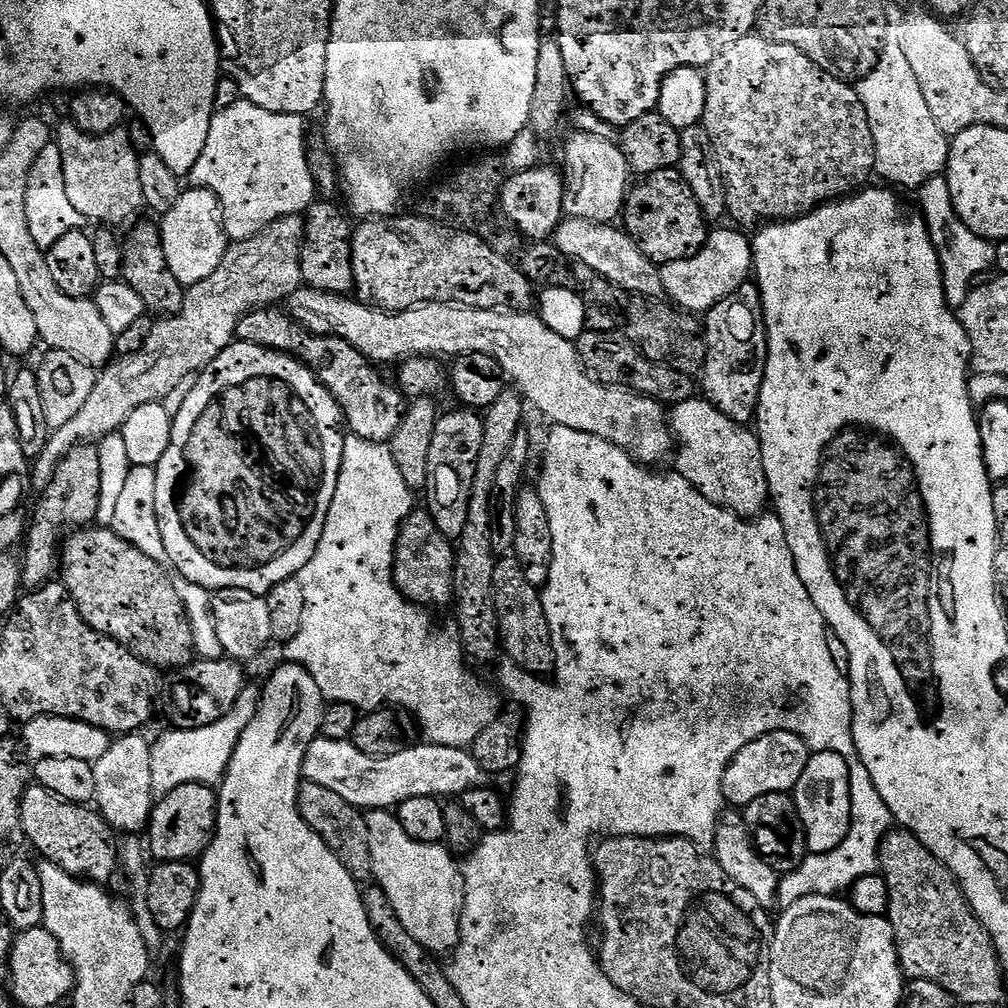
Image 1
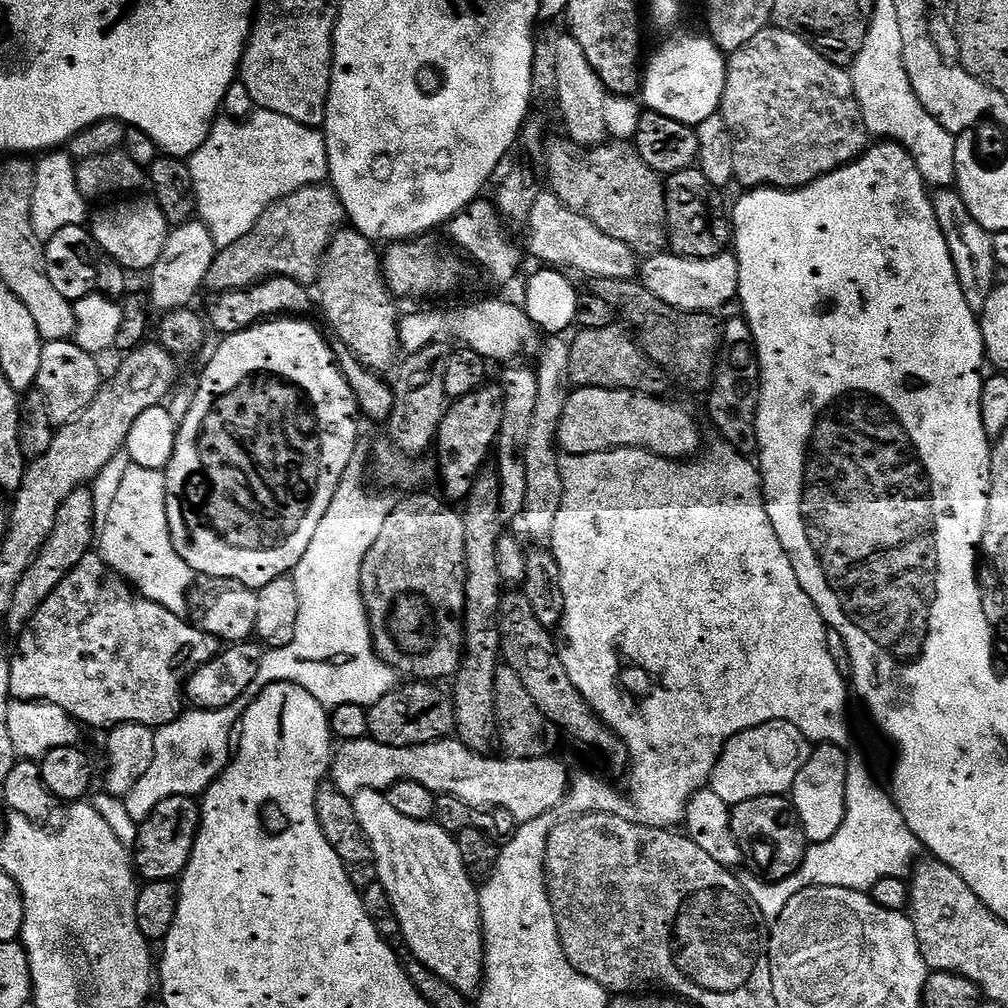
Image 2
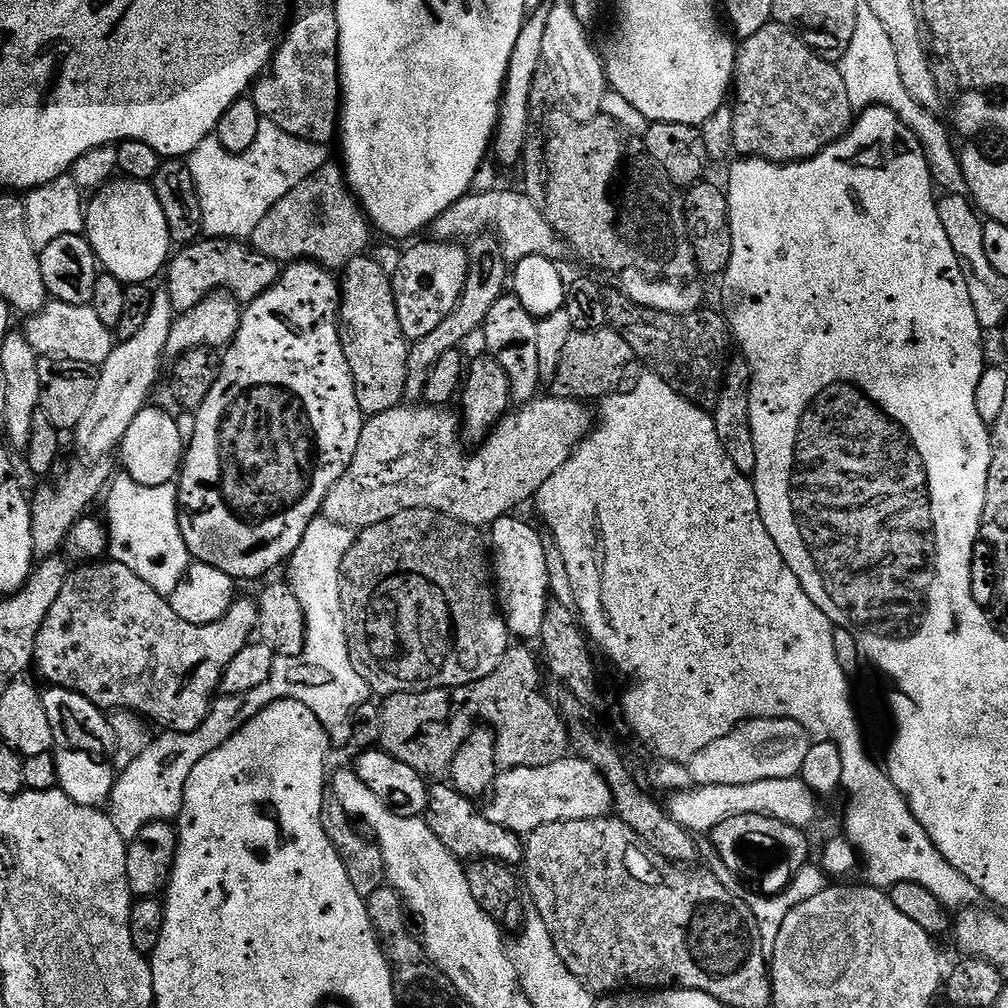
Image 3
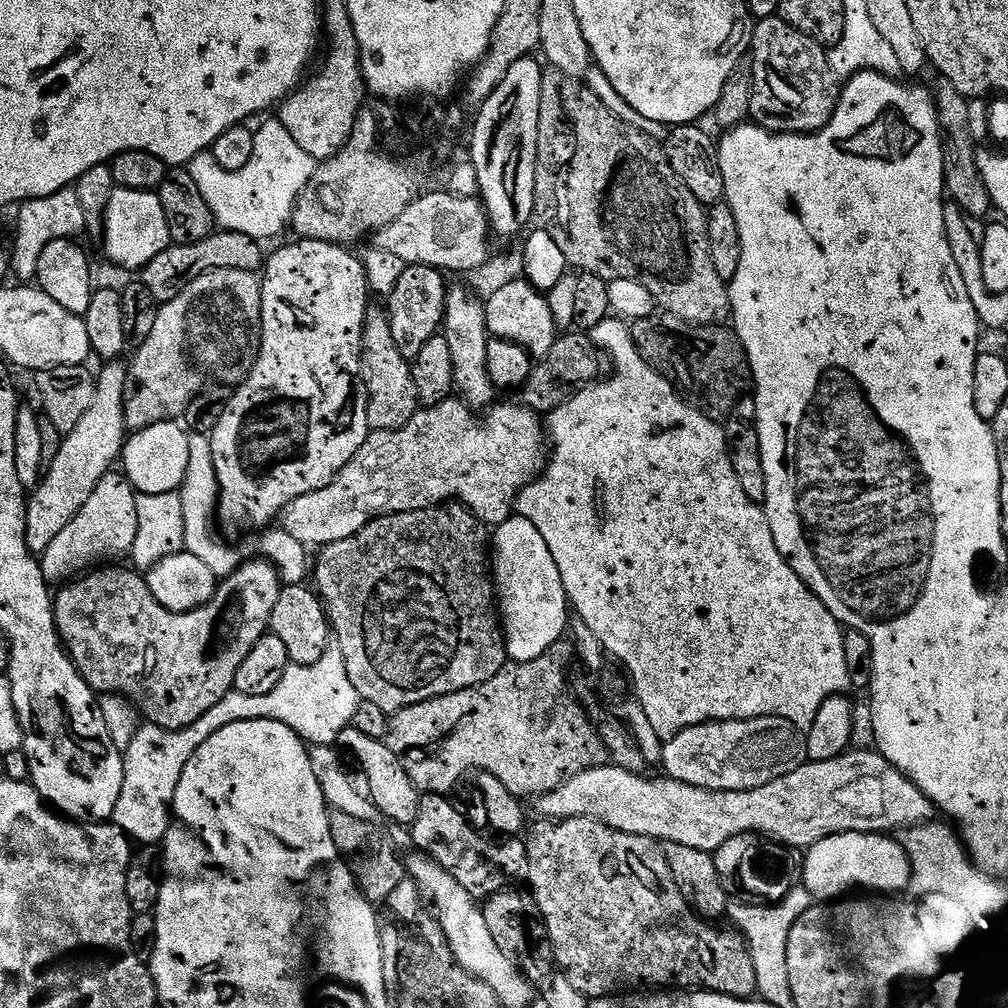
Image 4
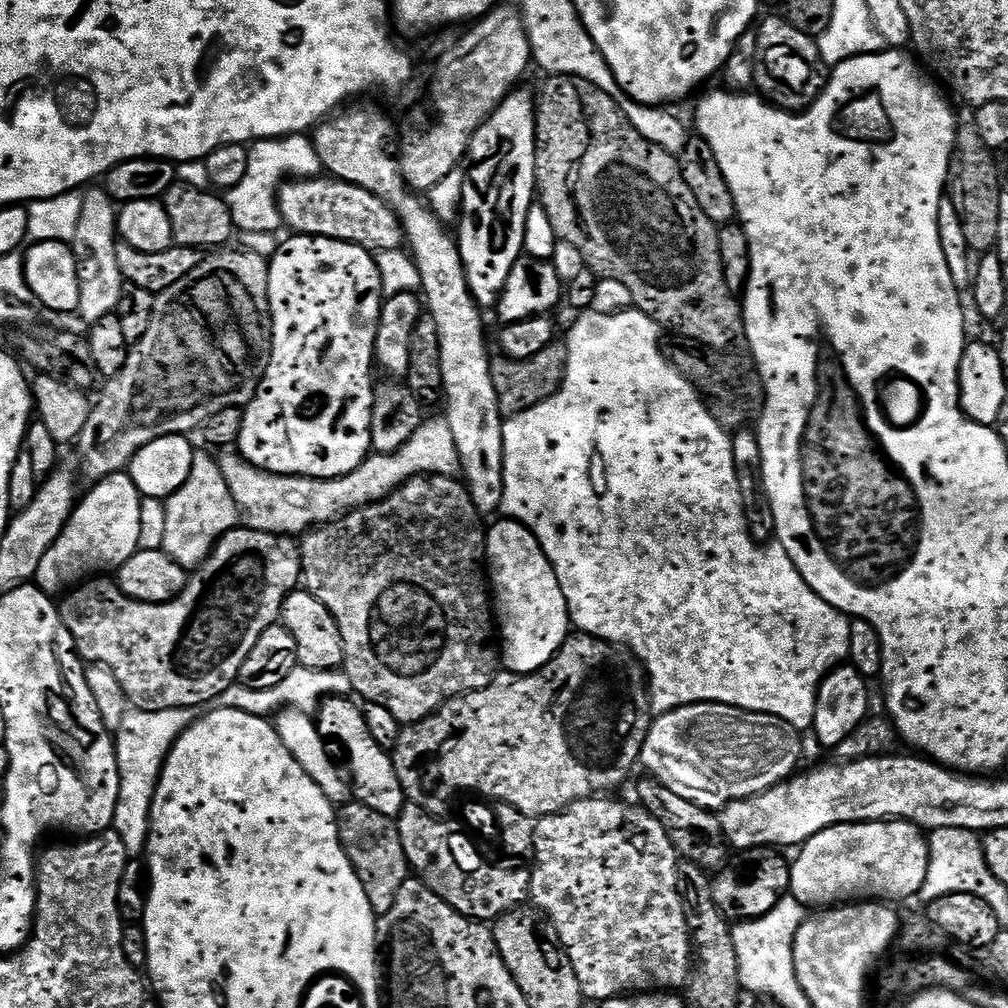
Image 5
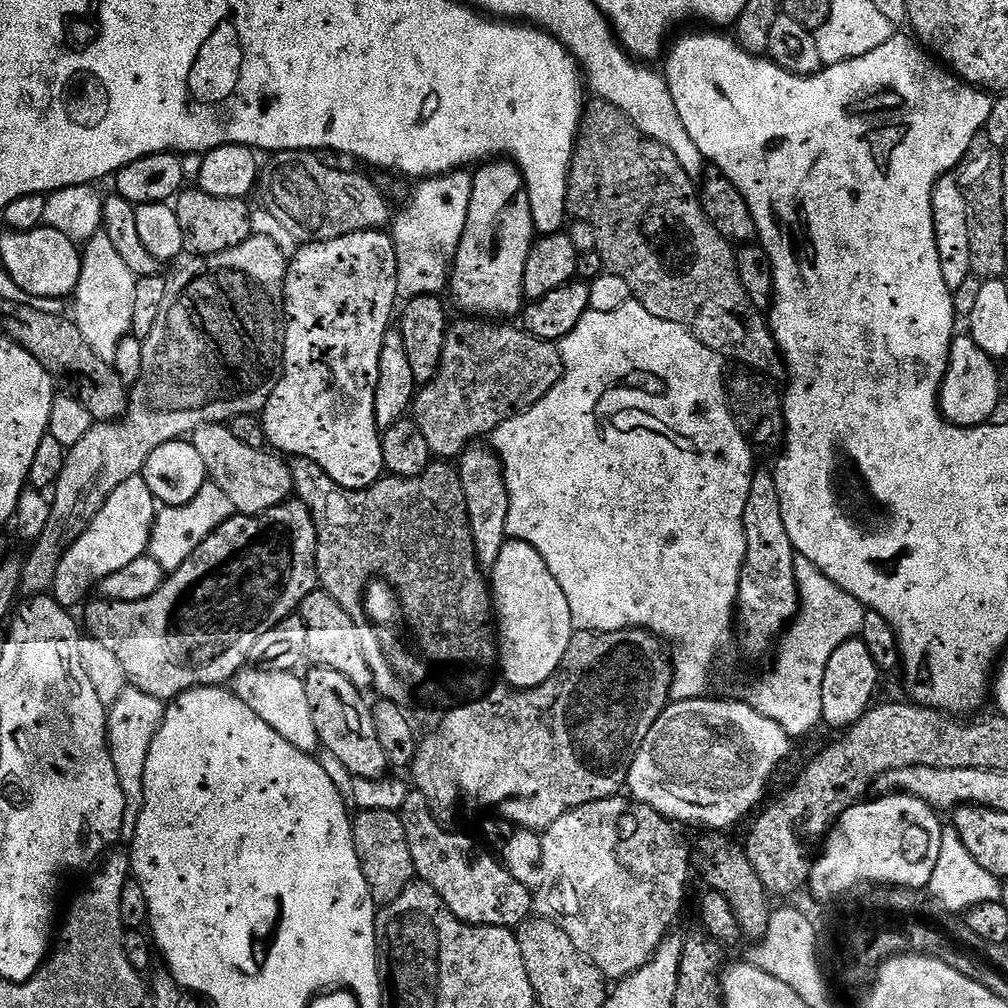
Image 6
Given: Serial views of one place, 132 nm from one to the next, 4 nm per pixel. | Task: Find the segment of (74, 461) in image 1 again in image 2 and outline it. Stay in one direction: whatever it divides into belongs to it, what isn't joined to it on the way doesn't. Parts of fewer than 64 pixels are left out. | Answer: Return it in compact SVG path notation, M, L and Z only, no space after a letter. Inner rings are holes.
M87 487L79 488L66 498L62 510L58 510L54 530L50 530L50 538L46 538L42 546L40 557L32 563L30 570L26 570L26 574L22 574L22 582L18 582L18 590L14 590L14 602L10 602L6 621L6 627L13 634L19 634L28 627L38 606L54 594L58 582L62 582L62 578L66 578L66 574L70 574L70 570L74 570L74 566L78 566L82 558L93 551L98 540L98 512L96 516L96 500L88 491Z

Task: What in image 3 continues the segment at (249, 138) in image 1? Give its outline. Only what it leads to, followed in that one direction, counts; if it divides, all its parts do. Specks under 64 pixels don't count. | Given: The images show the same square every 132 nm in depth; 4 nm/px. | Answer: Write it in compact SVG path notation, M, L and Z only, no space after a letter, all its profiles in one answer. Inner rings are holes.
M261 119L258 126L258 139L254 146L242 154L227 152L214 134L198 142L196 149L186 157L186 163L190 174L194 174L194 186L198 190L198 202L202 206L203 235L214 240L247 241L254 230L258 230L258 222L270 214L279 200L286 198L286 194L290 194L298 182L310 178L322 165L329 163L328 151L325 145L294 138L294 134L286 134L282 126L274 126L274 122L265 119Z

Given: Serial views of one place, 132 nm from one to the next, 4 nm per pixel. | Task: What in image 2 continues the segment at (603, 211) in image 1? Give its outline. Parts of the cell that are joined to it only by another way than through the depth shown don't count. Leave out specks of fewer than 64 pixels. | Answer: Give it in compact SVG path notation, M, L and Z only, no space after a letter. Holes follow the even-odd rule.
M564 34L556 44L556 96L560 99L560 112L564 115L564 128L569 136L567 139L573 145L599 146L609 139L604 109L609 93L590 62L586 62L582 46L578 46L571 34Z

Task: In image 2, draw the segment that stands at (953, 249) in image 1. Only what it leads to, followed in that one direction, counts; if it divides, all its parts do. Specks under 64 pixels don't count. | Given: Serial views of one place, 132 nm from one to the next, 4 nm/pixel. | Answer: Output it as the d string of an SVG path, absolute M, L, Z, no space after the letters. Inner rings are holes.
M940 190L932 196L934 214L938 218L938 226L942 226L942 234L946 238L946 246L950 246L950 258L954 262L954 270L958 274L958 282L962 286L962 295L966 298L966 306L977 314L984 311L992 289L997 283L998 265L994 258L992 245L993 233L987 232L966 210L966 202L962 202L959 192Z

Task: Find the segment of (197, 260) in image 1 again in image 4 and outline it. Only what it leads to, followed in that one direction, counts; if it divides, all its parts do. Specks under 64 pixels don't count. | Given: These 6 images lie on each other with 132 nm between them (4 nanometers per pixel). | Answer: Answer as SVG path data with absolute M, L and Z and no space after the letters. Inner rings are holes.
M108 362L103 367L96 376L94 402L90 402L90 410L86 410L82 422L61 439L54 462L27 497L26 542L33 554L43 554L46 546L50 546L50 542L70 526L78 510L86 506L90 494L94 494L94 486L102 482L107 472L113 471L115 464L112 463L121 459L126 443L124 391L128 385L128 369L120 362Z

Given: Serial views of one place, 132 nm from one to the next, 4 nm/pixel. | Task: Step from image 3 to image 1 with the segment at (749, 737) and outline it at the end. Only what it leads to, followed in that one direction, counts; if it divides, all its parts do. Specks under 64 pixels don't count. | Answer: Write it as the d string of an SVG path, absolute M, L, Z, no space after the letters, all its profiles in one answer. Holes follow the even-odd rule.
M799 731L771 732L743 748L733 758L724 775L724 794L729 805L747 806L754 802L754 798L762 798L762 794L791 793L795 789L798 778L802 778L802 770L806 770L810 755L809 741L796 732Z

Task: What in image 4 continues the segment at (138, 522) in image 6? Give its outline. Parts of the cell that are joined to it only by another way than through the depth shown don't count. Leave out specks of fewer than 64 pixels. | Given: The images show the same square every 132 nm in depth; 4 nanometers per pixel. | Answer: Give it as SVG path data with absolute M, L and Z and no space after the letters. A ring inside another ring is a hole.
M116 470L105 474L102 482L94 486L94 494L90 494L86 506L78 510L70 526L66 526L39 557L40 569L49 585L63 585L97 566L119 561L116 560L119 556L127 557L131 553L138 534L137 495L127 476Z

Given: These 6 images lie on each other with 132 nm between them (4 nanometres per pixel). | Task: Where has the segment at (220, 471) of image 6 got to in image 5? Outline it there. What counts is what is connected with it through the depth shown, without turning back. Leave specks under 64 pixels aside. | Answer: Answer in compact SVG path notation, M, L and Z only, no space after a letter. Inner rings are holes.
M444 418L425 419L414 432L414 438L410 438L410 442L406 442L406 446L397 452L369 455L362 466L358 466L358 470L345 476L334 476L330 480L315 480L309 476L279 476L255 468L239 454L221 455L219 462L222 478L226 478L226 486L230 486L230 494L240 507L243 523L259 532L293 538L319 528L321 524L337 520L356 508L385 500L414 476L455 477L461 471L454 430L450 430Z

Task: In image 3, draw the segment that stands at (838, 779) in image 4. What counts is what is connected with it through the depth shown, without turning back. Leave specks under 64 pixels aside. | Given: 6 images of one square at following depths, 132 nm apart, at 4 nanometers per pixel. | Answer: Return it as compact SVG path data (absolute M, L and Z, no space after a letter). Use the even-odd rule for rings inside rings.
M565 758L550 766L501 771L492 784L488 802L488 808L483 809L484 816L517 834L527 834L554 822L602 820L614 808L612 791L600 771L579 758ZM795 776L772 778L766 782L752 782L742 786L710 786L701 784L691 790L673 791L666 800L668 812L688 832L711 834L726 818L738 818L738 814L762 814L778 818L795 828L811 829L816 820L818 797L806 786L806 782Z

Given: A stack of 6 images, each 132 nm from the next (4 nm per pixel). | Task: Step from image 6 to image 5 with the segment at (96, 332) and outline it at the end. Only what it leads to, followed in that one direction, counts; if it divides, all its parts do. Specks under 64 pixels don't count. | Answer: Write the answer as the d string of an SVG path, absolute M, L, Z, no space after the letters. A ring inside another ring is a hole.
M89 187L82 195L82 215L78 217L78 231L70 242L78 266L78 290L80 291L78 316L85 320L85 325L94 325L119 309L126 281L122 270L118 270L117 243L117 201L113 200L107 187Z

